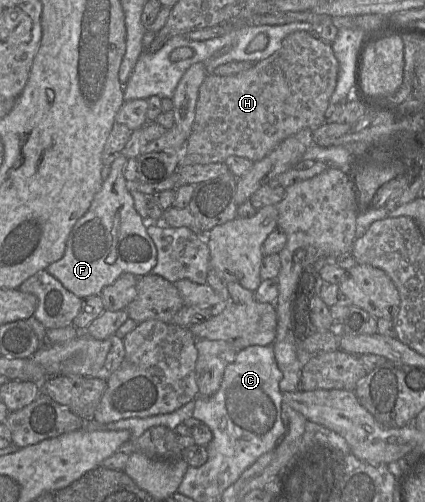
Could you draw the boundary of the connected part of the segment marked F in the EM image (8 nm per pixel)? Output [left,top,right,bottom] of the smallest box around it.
[46,153,157,299]

